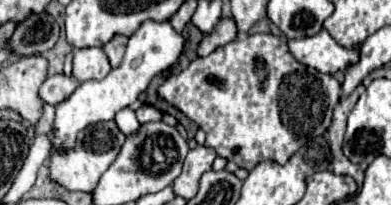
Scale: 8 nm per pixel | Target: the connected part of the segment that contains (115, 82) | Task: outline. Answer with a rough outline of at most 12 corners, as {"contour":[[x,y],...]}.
{"contour":[[143,21],[119,67],[57,105],[55,141],[111,121],[177,63],[185,39]]}

